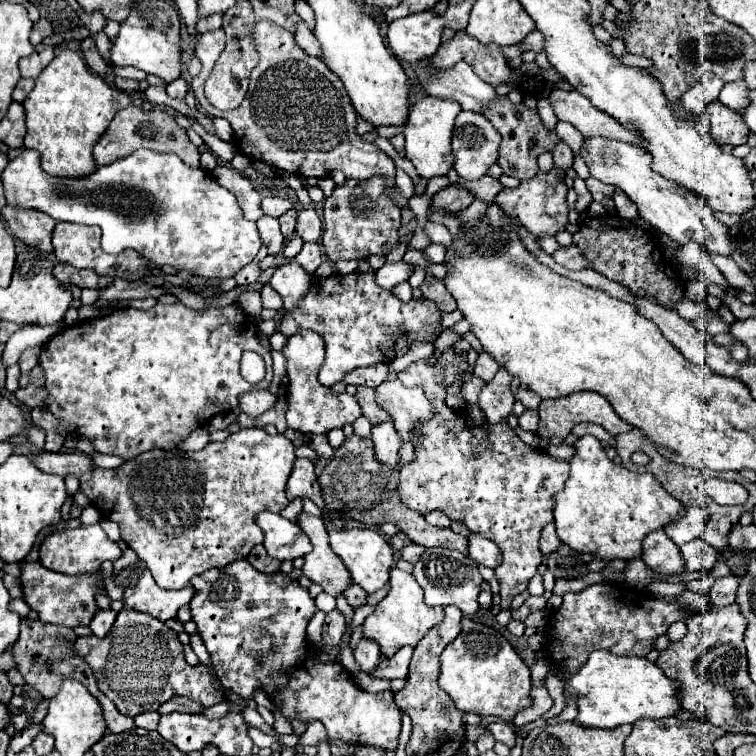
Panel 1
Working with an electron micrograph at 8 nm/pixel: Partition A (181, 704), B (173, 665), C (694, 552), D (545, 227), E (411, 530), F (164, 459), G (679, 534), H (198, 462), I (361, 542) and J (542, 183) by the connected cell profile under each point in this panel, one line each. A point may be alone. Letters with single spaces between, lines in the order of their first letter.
A
B
C
D J
E
F H
G
I

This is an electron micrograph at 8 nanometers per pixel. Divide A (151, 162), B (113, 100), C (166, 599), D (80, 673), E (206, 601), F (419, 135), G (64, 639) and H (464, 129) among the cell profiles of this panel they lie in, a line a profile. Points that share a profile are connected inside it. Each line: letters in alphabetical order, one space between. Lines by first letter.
A
B
C
D G
E
F
H

